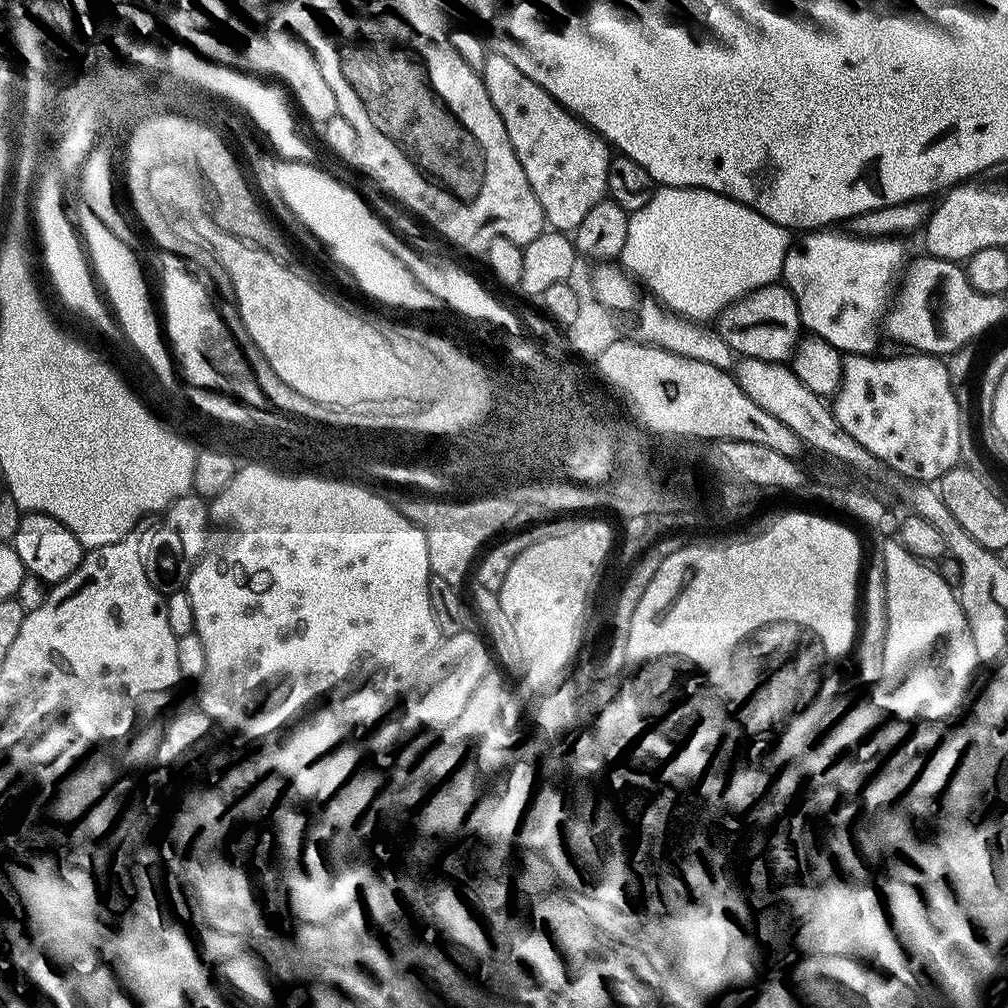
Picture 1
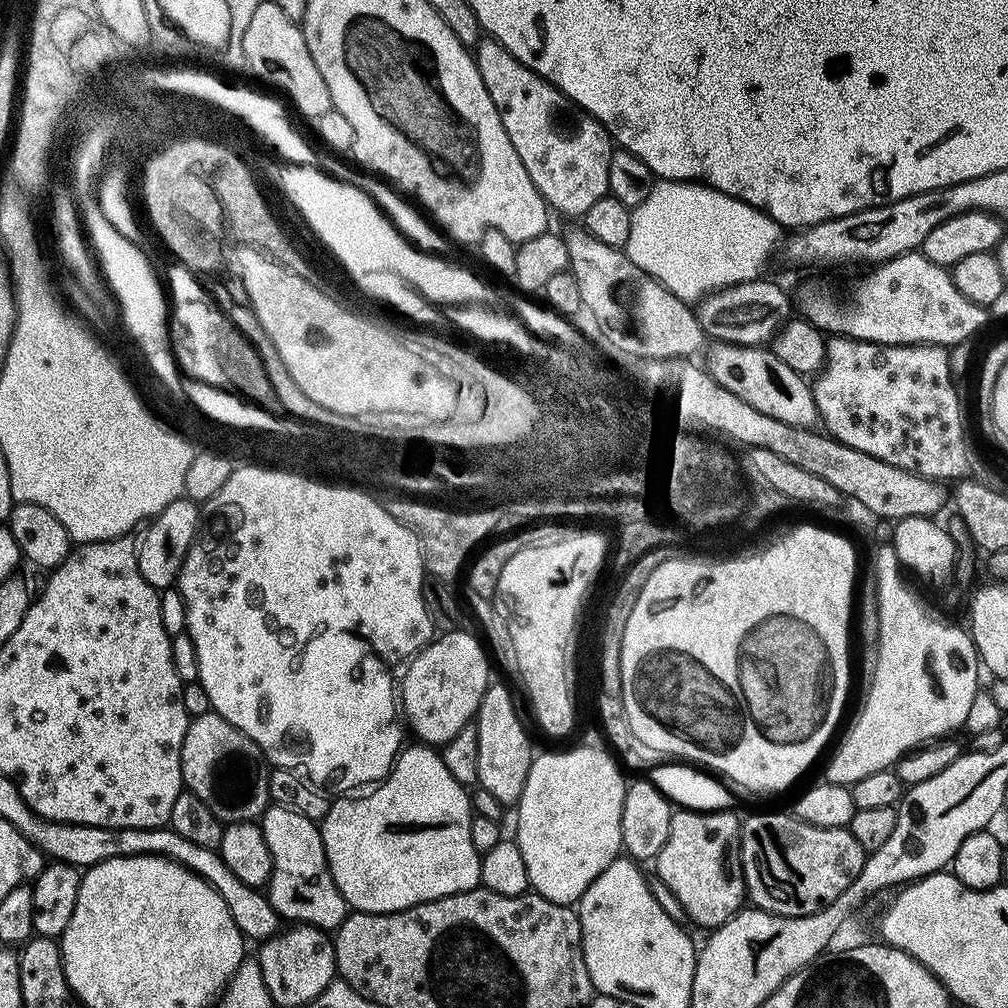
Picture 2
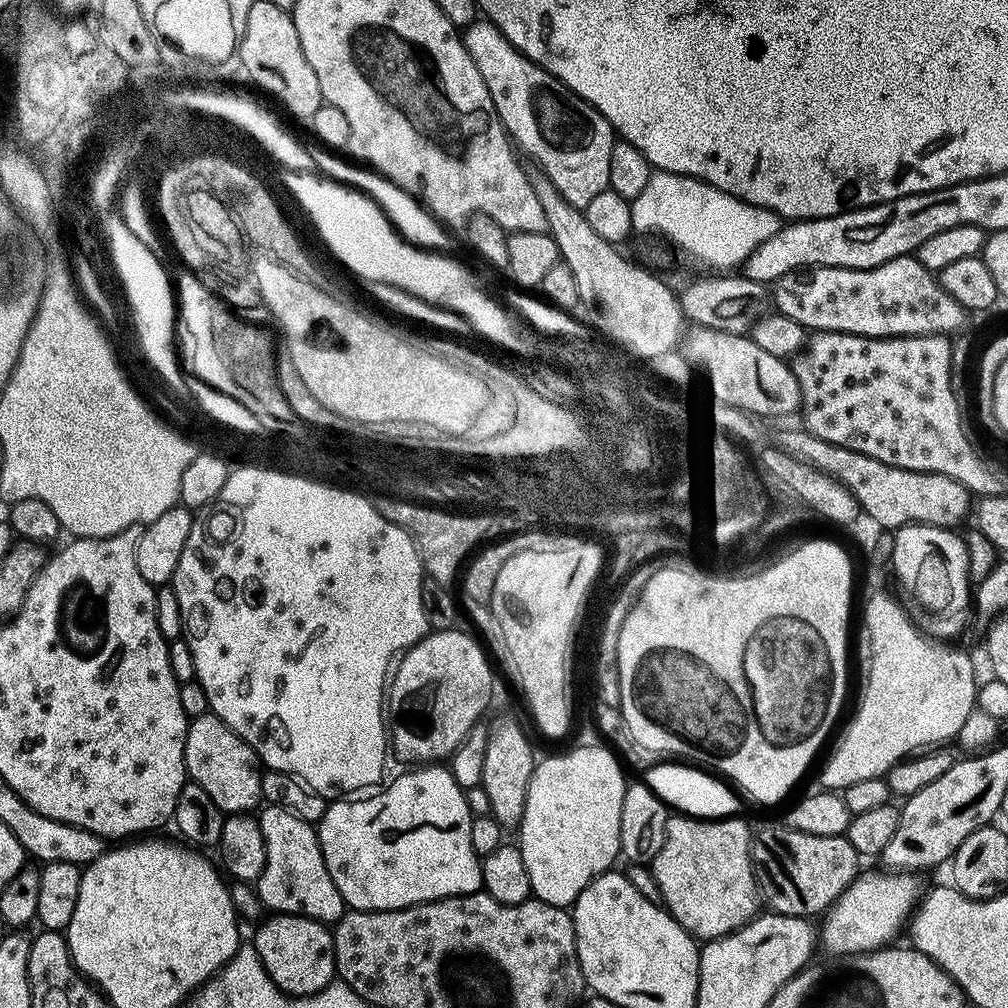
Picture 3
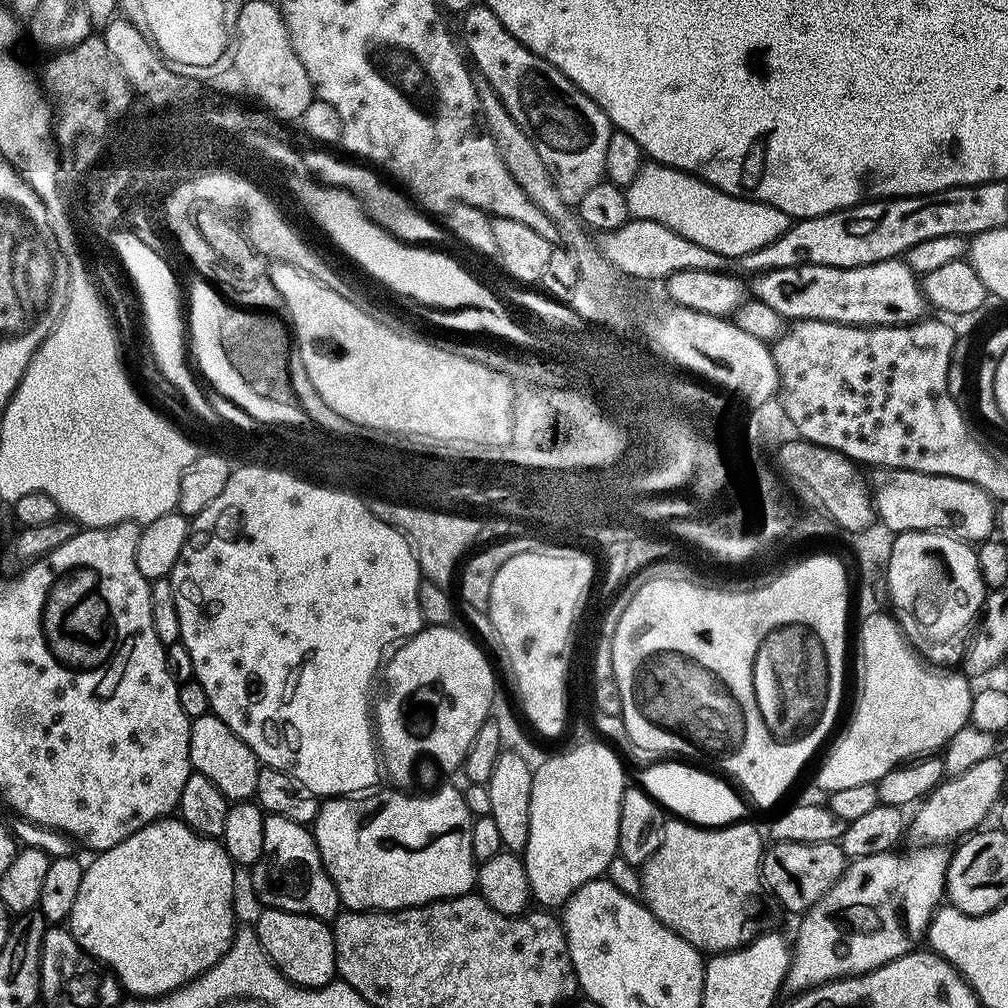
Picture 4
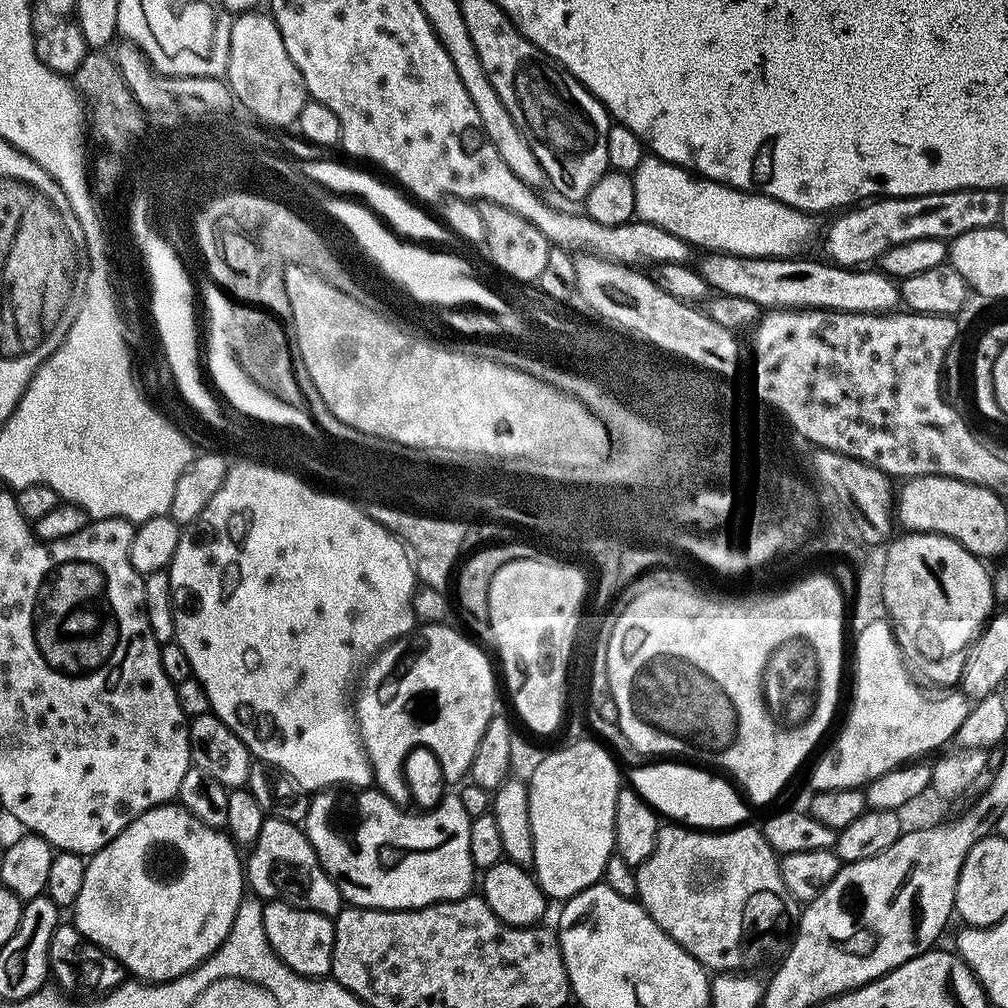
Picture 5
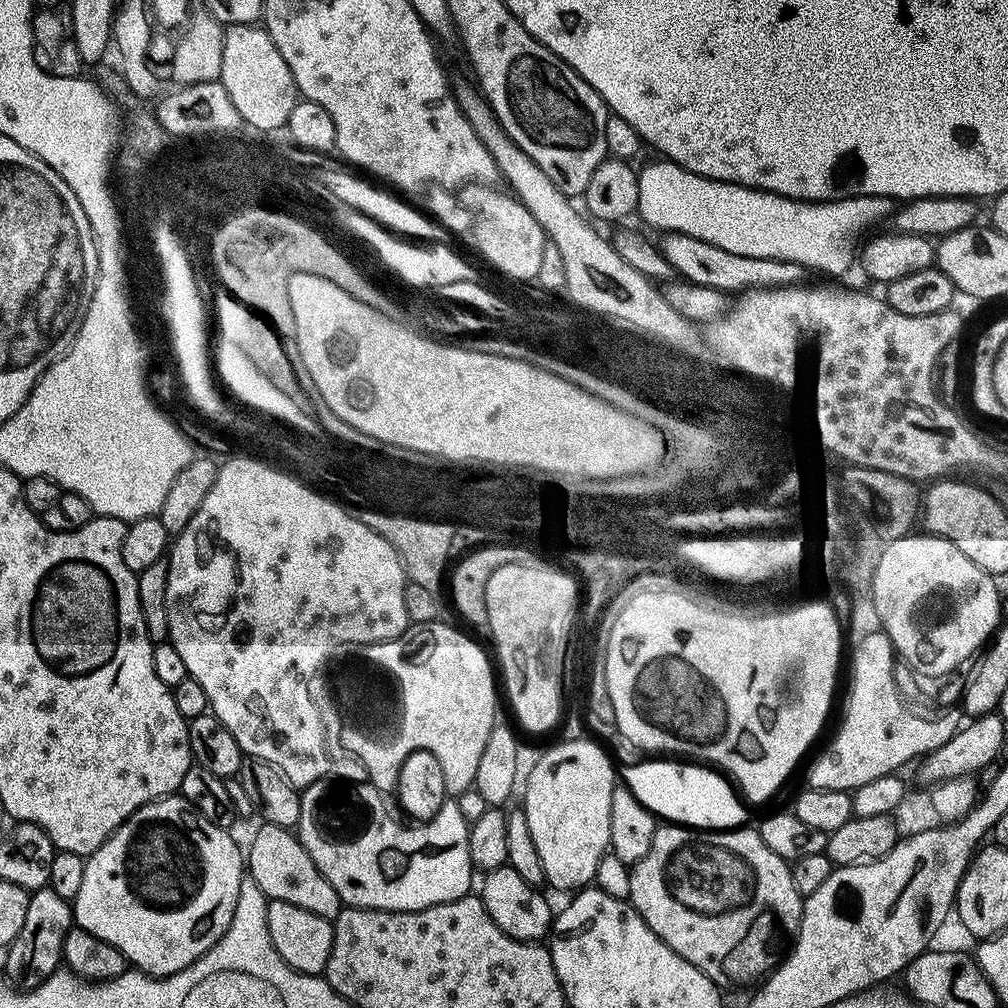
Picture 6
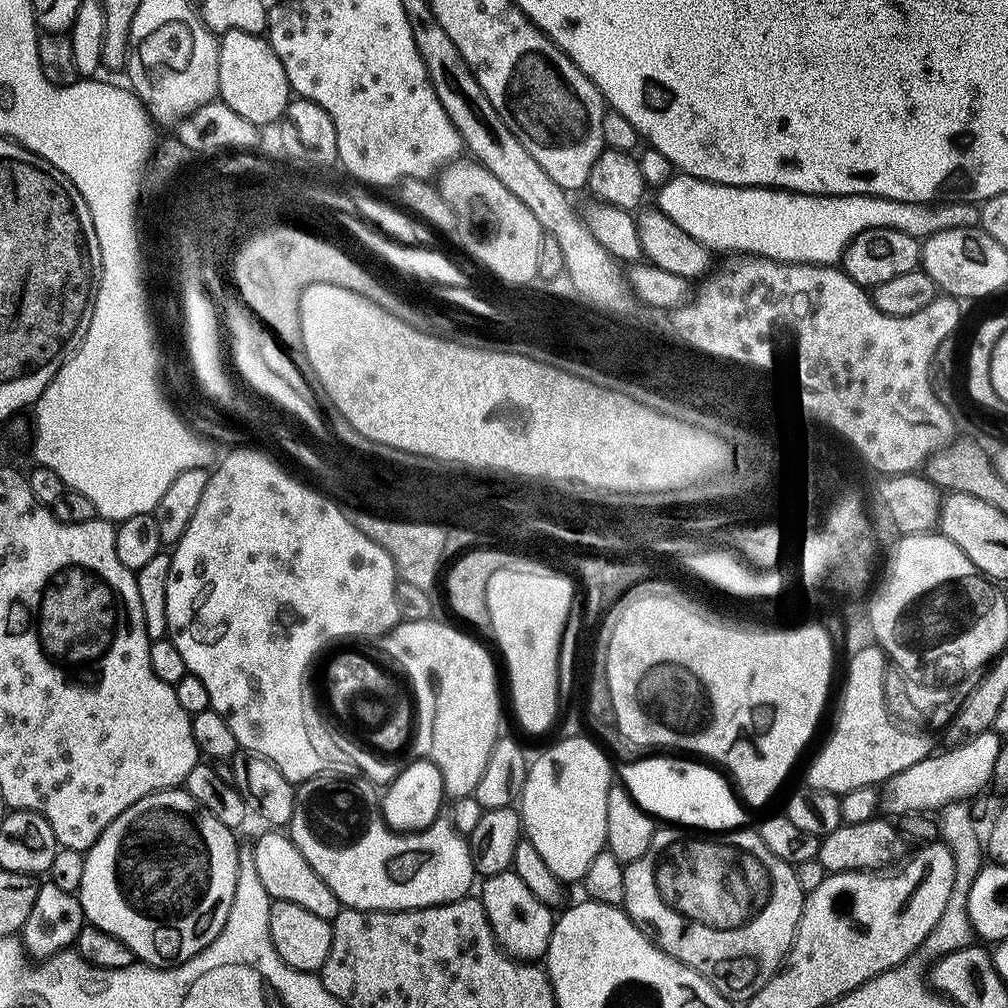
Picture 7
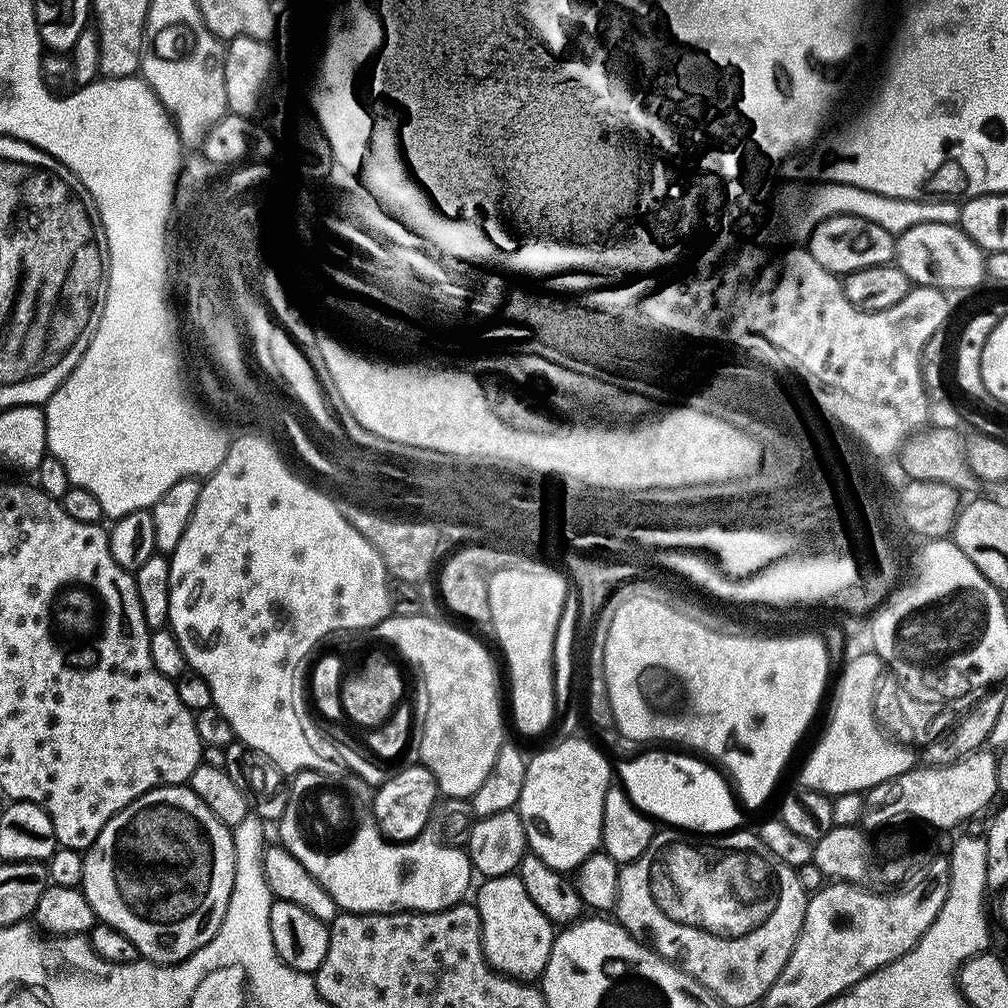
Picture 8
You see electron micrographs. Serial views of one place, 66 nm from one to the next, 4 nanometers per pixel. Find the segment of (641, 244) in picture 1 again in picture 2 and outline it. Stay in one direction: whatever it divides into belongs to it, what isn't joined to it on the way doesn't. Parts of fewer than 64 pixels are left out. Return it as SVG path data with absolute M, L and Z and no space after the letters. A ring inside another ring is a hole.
M657 179L642 206L631 209L631 213L630 238L626 245L630 262L653 276L680 300L689 302L699 302L710 292L757 279L782 235L780 225L754 206L722 194L707 184L686 180Z

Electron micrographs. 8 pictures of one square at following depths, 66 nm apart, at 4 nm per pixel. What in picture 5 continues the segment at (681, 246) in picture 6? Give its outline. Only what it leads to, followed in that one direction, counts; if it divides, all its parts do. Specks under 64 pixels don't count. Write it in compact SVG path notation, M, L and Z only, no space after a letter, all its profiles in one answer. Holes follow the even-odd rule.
M709 251L698 263L698 271L700 277L707 282L709 289L713 293L722 296L733 296L734 298L746 298L750 302L760 305L764 310L779 310L781 308L795 308L797 310L802 308L826 308L829 312L894 312L901 307L902 301L900 298L900 285L893 277L889 276L883 270L875 270L876 272L864 272L868 270L857 270L855 267L843 267L837 263L825 262L823 264L820 260L792 260L796 258L765 258L763 256L736 256L732 252L714 252Z

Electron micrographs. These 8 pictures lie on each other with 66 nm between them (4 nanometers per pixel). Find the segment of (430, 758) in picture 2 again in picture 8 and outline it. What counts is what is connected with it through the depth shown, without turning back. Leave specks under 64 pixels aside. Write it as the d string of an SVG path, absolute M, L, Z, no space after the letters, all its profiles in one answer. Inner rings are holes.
M328 770L298 772L291 777L288 801L283 818L278 821L279 843L334 898L337 909L345 912L437 912L461 903L473 887L472 860L463 847L445 844L439 839L417 838L393 843L380 832L372 805L374 788L362 776L343 774L331 776Z

